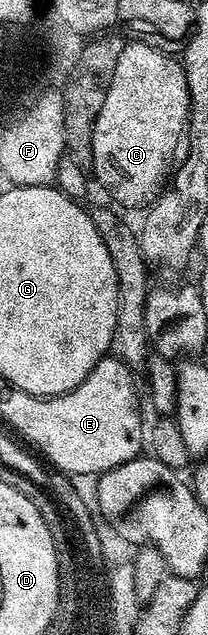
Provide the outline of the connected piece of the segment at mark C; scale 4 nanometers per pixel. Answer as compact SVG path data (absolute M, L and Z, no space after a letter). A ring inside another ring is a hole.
M136 41L126 42L125 48L115 63L114 76L103 100L103 107L93 125L91 153L92 174L97 174L105 191L117 203L125 207L148 208L165 190L174 166L173 154L183 143L189 118L189 86L185 84L185 73L180 62L172 54L143 45Z

